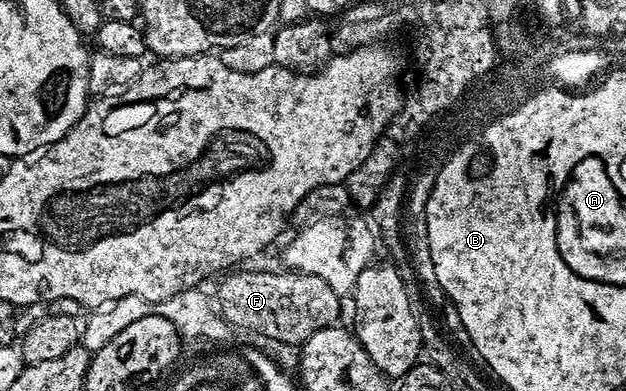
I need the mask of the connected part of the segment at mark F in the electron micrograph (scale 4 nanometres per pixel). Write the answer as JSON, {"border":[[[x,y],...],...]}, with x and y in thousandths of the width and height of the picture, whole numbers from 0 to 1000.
{"border":[[[399,688],[395,698],[380,696],[387,693],[363,696],[348,729],[345,788],[363,834],[401,841],[431,872],[481,887],[490,867],[505,857],[505,847],[542,829],[548,762],[540,742],[524,734],[511,703],[481,693],[417,698],[412,688]]]}

